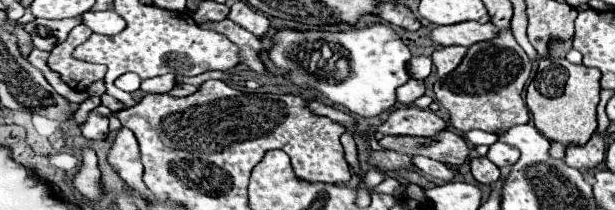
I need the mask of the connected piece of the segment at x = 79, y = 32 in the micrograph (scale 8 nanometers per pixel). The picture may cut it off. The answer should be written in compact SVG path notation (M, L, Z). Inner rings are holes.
M78 25L70 31L68 39L64 43L58 43L46 61L46 65L60 75L60 79L70 87L82 87L84 91L94 83L102 81L106 75L107 67L92 65L86 61L74 61L72 51L78 47L78 43L84 43L90 37L90 29L86 25Z

